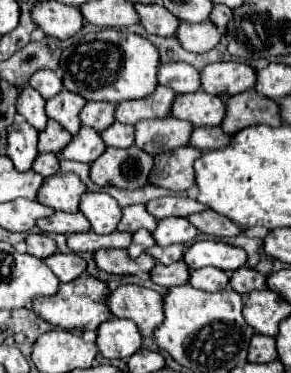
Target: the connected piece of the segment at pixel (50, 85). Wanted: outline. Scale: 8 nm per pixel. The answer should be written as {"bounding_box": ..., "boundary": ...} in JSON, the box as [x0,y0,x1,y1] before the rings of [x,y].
{"bounding_box":[29,70,63,100],"boundary":[[[37,70],[37,72],[31,76],[29,84],[31,84],[45,100],[57,96],[57,94],[63,90],[63,82],[61,82],[61,78],[59,78],[53,70]]]}

